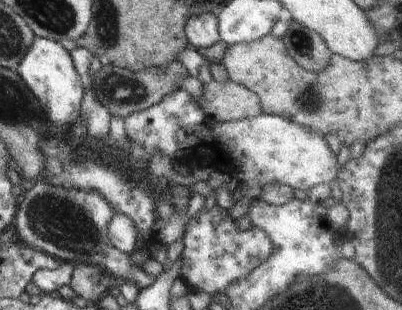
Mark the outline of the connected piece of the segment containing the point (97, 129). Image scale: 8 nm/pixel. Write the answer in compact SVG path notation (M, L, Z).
M83 84L84 97L80 104L80 118L87 119L87 126L89 126L89 134L93 134L95 138L101 138L108 134L110 129L109 111L101 101L95 96L95 91L91 85Z

